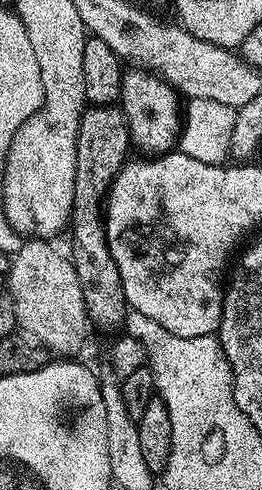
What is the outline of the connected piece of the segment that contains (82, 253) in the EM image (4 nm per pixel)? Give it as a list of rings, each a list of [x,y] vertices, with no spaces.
[[[89,105],[81,114],[77,138],[77,172],[73,194],[73,251],[71,258],[79,285],[83,289],[85,311],[94,324],[106,323],[117,327],[126,322],[127,304],[123,293],[123,281],[119,277],[119,265],[111,257],[109,242],[105,236],[103,208],[109,198],[109,187],[130,158],[131,140],[125,113],[117,105]]]

